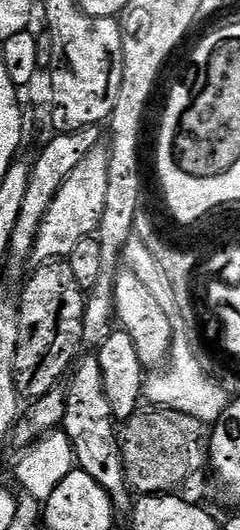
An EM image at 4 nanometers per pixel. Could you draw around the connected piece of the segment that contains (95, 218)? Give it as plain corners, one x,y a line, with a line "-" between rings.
93,153
90,155
87,155
84,160
81,161
81,163
78,165
78,169
74,169
74,173
70,173
70,177
66,177
66,185
62,185
62,189
58,189
58,197
54,197
54,201
50,205
50,209
46,209
46,217
42,221
40,228
38,229
36,233
36,241
32,246
32,251
31,251
31,258
34,259
36,258
37,260
35,261
37,264
44,265
47,264
49,261
56,261
52,259
60,259
63,260
67,255
70,254
70,252
76,248
81,246
85,242
84,239
87,237
92,237
95,236
96,234
96,229
97,227
100,226
100,214
102,213
102,205
104,204
105,201
105,195
106,195
106,181
105,177
107,175
107,164
106,164
106,159
103,154
100,153

